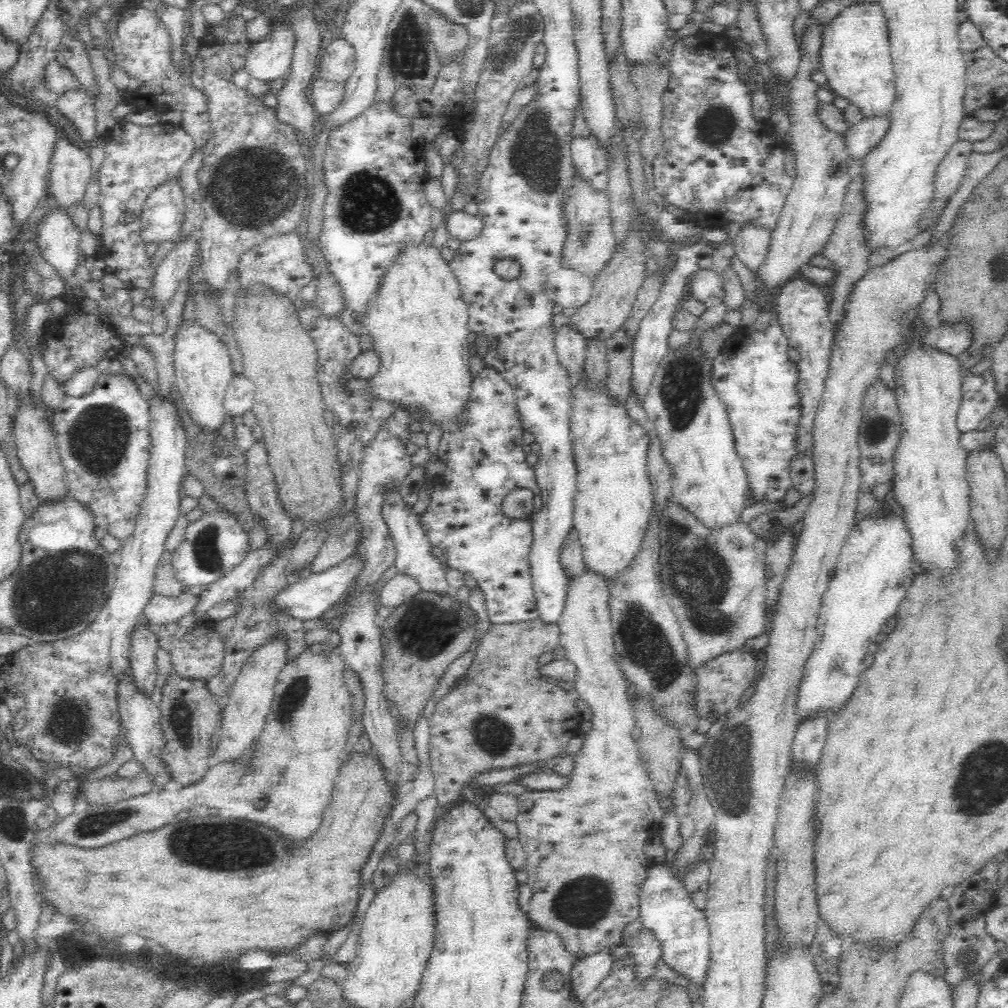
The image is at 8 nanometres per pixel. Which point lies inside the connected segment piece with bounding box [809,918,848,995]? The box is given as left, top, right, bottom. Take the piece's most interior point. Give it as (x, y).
(826, 947)

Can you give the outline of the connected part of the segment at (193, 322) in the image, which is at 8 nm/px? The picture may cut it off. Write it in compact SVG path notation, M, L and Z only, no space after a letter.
M192 318L179 328L175 337L174 383L194 421L206 429L220 426L226 416L223 398L230 379L235 375L232 370L232 359L226 343L216 332L202 326L200 321Z

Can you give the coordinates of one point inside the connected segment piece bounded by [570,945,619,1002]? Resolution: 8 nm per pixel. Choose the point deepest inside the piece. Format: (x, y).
(587, 973)

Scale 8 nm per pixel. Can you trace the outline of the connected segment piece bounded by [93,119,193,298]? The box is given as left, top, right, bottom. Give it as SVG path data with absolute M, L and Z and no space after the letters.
M117 120L103 134L105 157L98 170L100 187L99 208L102 212L100 248L94 258L106 260L106 273L112 274L125 284L130 283L153 298L154 270L152 258L146 254L146 242L140 234L141 212L145 202L159 183L168 178L178 179L180 169L193 151L193 140L181 126L159 123L155 126L140 126L136 122Z

